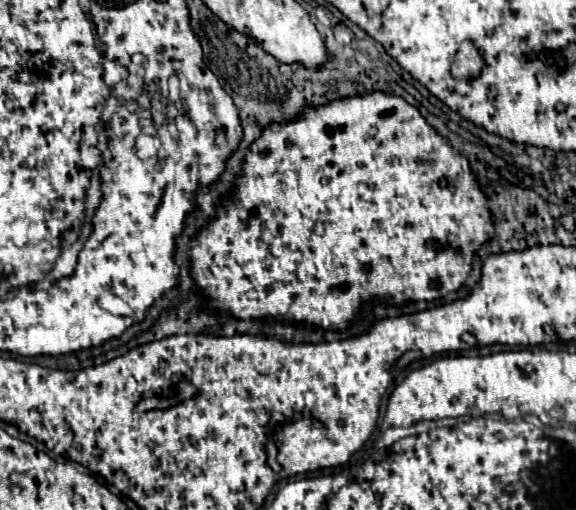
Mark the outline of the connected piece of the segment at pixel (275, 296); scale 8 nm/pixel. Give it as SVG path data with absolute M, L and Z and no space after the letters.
M374 92L368 96L356 96L352 100L336 100L336 104L320 108L320 112L308 112L308 116L304 116L304 120L296 120L296 124L284 124L284 128L268 128L268 132L262 132L262 136L250 146L250 158L238 174L236 196L222 206L212 226L204 228L190 242L190 258L196 284L206 292L210 310L216 308L240 320L268 316L286 322L306 322L318 328L344 330L354 318L360 302L372 296L380 298L380 302L398 306L408 300L418 302L442 298L458 290L470 274L474 250L488 238L488 232L488 200L478 188L468 160L454 152L454 148L440 134L436 134L436 130L428 126L420 112L406 100L392 94Z

